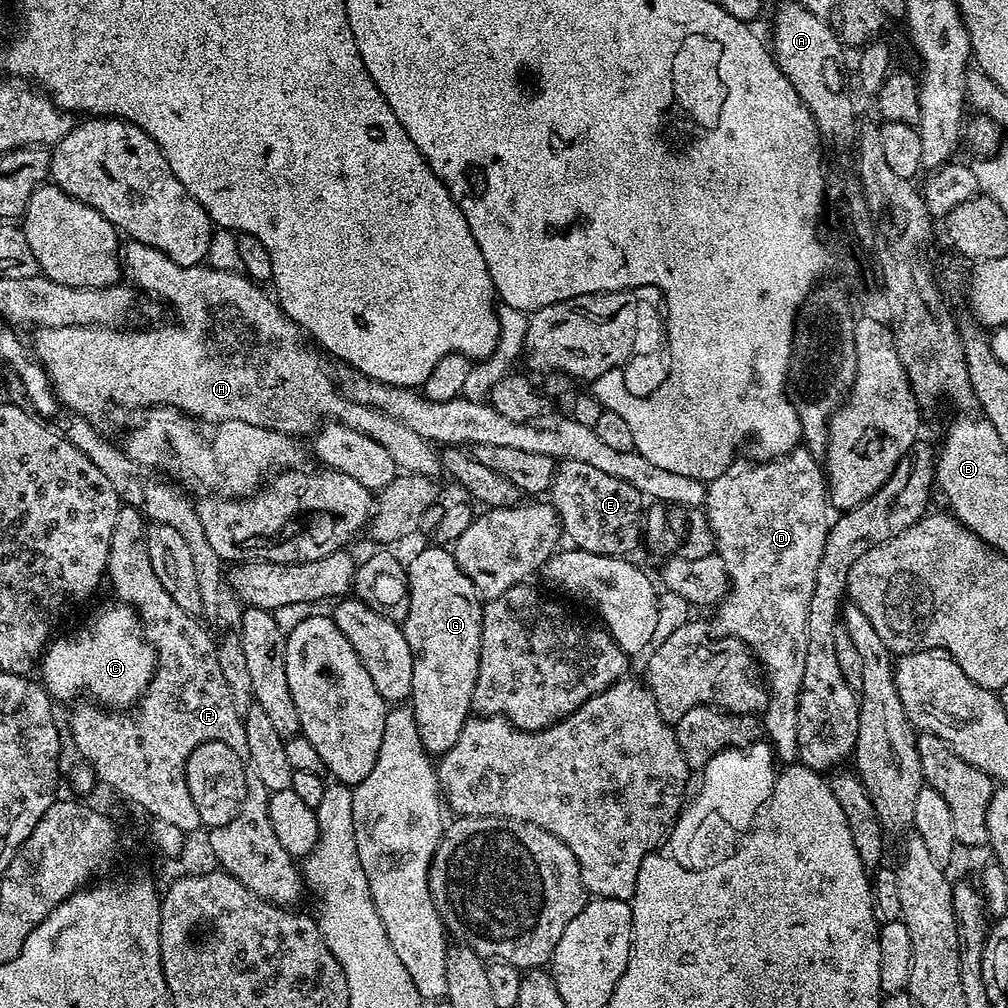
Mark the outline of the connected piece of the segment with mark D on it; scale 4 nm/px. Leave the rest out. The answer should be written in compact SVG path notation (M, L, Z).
M797 446L793 452L785 456L768 458L765 464L740 464L733 463L728 471L723 472L718 478L707 481L707 492L703 502L703 509L708 514L710 530L716 539L715 555L722 558L728 575L728 593L720 601L716 612L716 624L725 636L732 636L740 640L752 653L768 689L768 708L762 713L762 728L766 733L767 743L771 744L775 759L780 762L792 762L798 756L798 718L796 717L796 703L800 697L802 686L802 670L806 670L806 610L810 610L810 594L814 594L814 582L818 578L818 562L822 562L822 546L826 546L826 534L830 527L830 501L828 498L828 486L826 477L817 457L813 456L807 448Z

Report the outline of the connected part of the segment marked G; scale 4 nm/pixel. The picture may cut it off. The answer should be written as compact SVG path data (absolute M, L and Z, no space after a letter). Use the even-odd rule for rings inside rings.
M444 546L431 547L422 549L412 561L407 561L408 588L412 597L402 627L414 662L410 707L422 746L439 758L458 742L458 734L462 734L462 726L472 712L484 604L474 582L462 574L451 551Z

